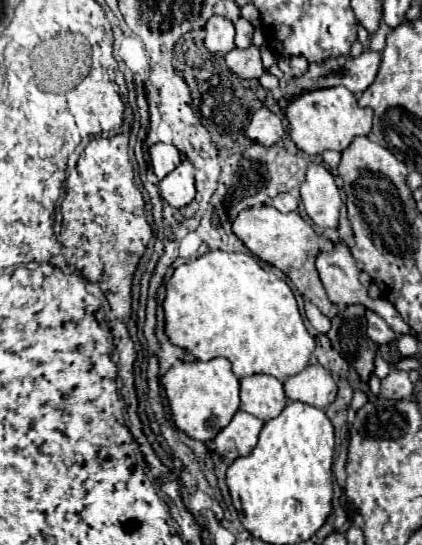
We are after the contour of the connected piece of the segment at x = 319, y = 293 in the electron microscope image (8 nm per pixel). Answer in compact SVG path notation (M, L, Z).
M263 205L263 207L251 207L251 209L243 209L237 219L233 221L233 233L243 241L243 245L261 261L271 263L273 267L281 269L291 283L297 287L297 291L309 299L315 307L319 307L319 311L325 317L333 317L337 313L337 307L329 301L319 273L315 269L315 257L319 255L319 235L313 231L313 227L301 219L299 213L281 213L271 205Z

